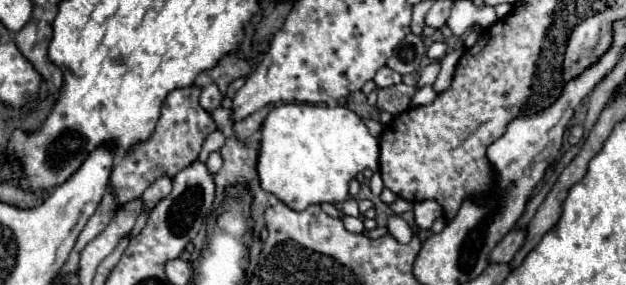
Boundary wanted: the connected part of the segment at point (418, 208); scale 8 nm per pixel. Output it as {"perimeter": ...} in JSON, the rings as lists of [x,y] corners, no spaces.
{"perimeter":[[[421,201],[415,205],[415,221],[421,229],[431,229],[433,221],[443,215],[443,209],[437,201]]]}

